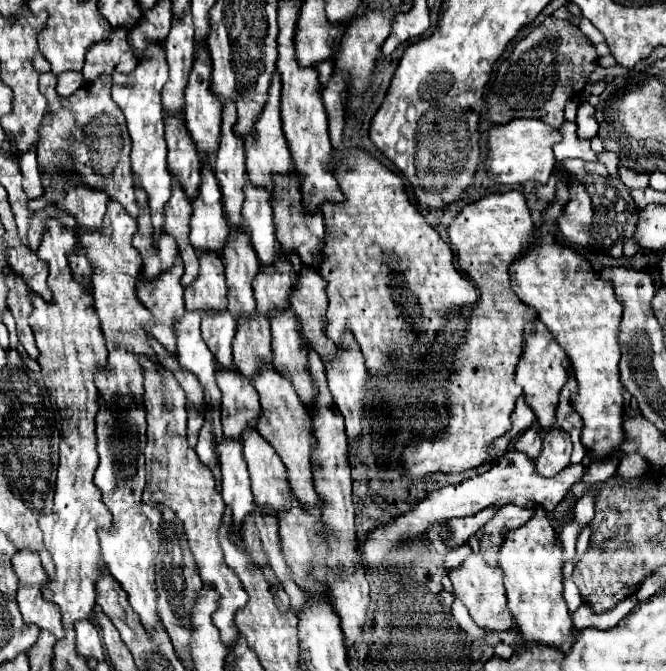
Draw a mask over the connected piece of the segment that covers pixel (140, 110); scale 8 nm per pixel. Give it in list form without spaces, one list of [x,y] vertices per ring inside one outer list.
[[[150,46],[146,58],[138,62],[130,74],[114,74],[112,78],[112,100],[120,106],[126,116],[128,134],[132,138],[132,176],[134,184],[146,192],[148,206],[154,224],[154,246],[158,246],[164,230],[164,206],[170,200],[172,178],[166,174],[166,140],[164,140],[164,114],[162,114],[162,88],[168,82],[168,66],[162,46]]]

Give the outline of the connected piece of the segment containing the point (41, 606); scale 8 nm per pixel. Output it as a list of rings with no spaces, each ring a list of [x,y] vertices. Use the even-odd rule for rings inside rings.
[[[22,550],[12,556],[12,566],[18,576],[18,594],[16,602],[20,606],[22,618],[28,626],[38,626],[40,630],[52,632],[56,638],[64,638],[64,626],[60,622],[58,606],[46,602],[42,598],[42,586],[46,582],[46,574],[42,570],[38,554],[30,550]]]

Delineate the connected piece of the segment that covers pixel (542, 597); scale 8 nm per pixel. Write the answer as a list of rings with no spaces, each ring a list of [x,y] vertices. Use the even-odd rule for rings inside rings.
[[[536,508],[534,518],[526,526],[506,534],[498,552],[498,566],[504,570],[508,608],[522,638],[528,644],[542,644],[568,652],[574,644],[574,628],[562,598],[562,542],[544,510]]]

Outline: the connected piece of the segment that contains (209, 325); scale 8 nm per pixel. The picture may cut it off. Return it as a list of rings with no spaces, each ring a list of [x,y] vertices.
[[[224,312],[224,314],[214,314],[214,318],[202,318],[202,338],[222,368],[234,366],[234,360],[232,360],[234,334],[236,334],[236,322],[234,322],[234,318],[230,318],[230,314]]]

